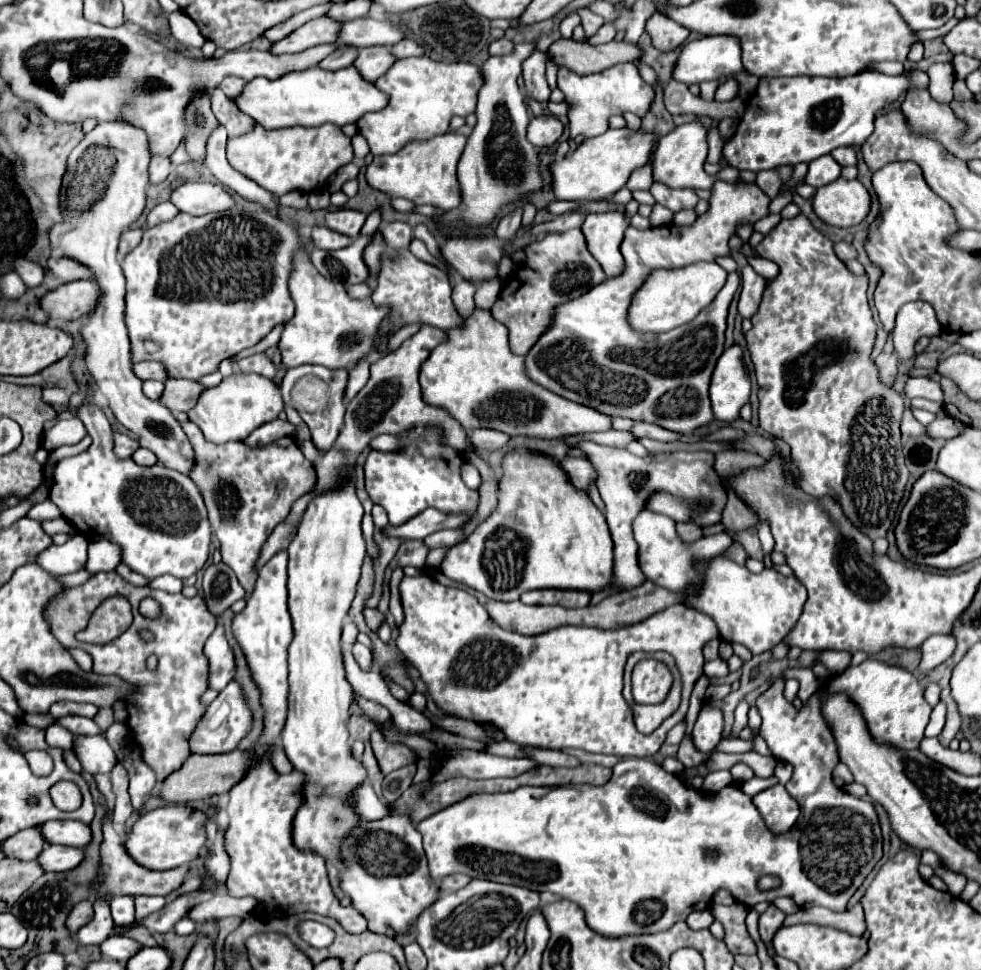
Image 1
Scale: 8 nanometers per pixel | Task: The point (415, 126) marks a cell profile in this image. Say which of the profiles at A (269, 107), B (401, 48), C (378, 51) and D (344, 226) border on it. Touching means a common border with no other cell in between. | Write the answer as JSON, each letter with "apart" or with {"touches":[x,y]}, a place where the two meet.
{"A":{"touches":[383,107]},"B":{"touches":[411,56]},"C":{"touches":[387,71]},"D":"apart"}

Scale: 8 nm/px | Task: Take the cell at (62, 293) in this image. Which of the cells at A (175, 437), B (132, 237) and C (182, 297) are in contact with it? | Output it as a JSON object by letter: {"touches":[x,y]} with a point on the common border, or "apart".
{"A":{"touches":[100,293]},"B":"apart","C":"apart"}

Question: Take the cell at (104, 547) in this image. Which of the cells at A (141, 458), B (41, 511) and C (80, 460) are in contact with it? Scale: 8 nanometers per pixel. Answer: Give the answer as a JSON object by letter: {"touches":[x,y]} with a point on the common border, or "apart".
{"A":"apart","B":"apart","C":{"touches":[111,542]}}

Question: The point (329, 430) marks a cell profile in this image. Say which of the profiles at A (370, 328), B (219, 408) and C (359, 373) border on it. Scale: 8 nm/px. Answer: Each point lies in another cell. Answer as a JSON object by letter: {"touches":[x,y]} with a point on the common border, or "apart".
{"A":{"touches":[320,365]},"B":{"touches":[282,398]},"C":{"touches":[344,388]}}

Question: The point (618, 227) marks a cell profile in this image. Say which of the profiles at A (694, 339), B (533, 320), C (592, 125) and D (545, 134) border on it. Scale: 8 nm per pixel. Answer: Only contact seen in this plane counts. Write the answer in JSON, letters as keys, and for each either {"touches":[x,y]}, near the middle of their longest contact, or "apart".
{"A":{"touches":[622,255]},"B":{"touches":[592,254]},"C":"apart","D":"apart"}

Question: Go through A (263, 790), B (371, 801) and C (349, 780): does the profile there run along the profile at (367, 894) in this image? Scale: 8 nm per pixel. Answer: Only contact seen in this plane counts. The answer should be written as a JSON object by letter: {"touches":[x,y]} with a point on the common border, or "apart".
{"A":{"touches":[361,914]},"B":{"touches":[377,819]},"C":{"touches":[343,841]}}

